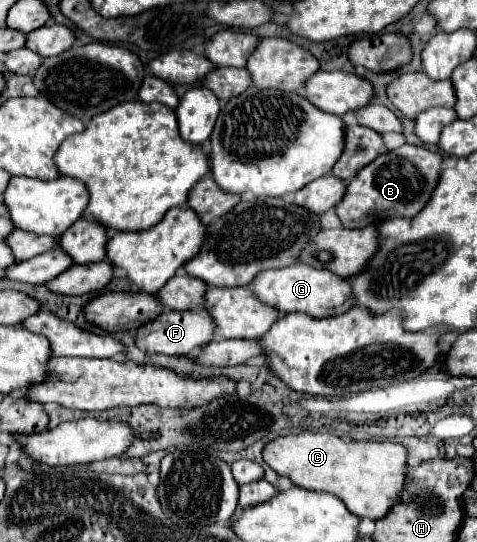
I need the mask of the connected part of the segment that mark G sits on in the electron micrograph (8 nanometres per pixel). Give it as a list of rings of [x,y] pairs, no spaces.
[[[293,264],[279,270],[263,270],[257,278],[249,284],[257,298],[281,312],[305,312],[309,316],[335,316],[347,312],[353,306],[353,292],[351,282],[347,278],[339,278],[333,272],[311,268],[309,264]]]

